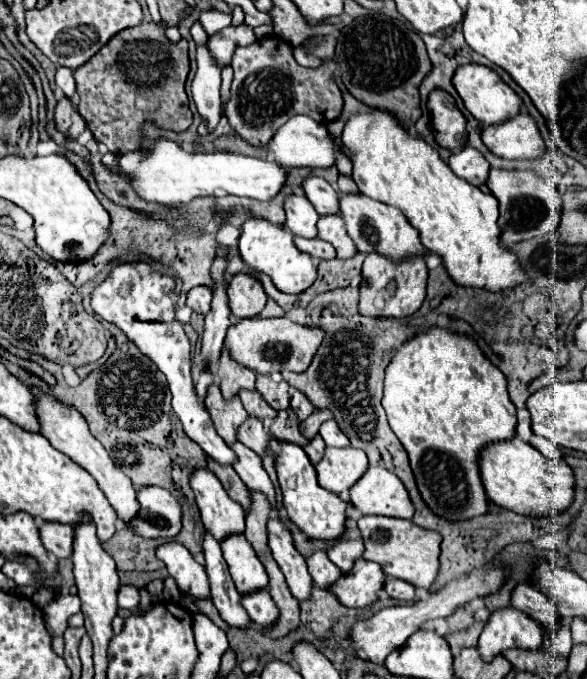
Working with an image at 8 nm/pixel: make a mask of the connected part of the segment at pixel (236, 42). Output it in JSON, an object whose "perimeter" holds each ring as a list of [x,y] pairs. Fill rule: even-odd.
{"perimeter":[[[240,24],[238,28],[224,28],[220,32],[216,32],[214,36],[208,38],[208,48],[212,48],[212,58],[216,60],[216,64],[220,64],[220,68],[228,66],[232,60],[232,54],[238,46],[248,46],[256,42],[254,30],[246,24]]]}

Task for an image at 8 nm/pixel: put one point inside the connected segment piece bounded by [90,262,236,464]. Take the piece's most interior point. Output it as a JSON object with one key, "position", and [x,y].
{"position":[134,297]}

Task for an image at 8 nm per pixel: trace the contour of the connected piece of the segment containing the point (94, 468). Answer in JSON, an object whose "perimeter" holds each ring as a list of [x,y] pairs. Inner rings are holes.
{"perimeter":[[[44,394],[38,398],[38,416],[40,416],[42,434],[50,440],[50,444],[56,450],[60,450],[62,454],[70,456],[70,460],[76,462],[78,466],[82,466],[86,472],[90,472],[92,478],[96,480],[98,488],[104,492],[104,496],[108,498],[108,502],[116,510],[118,520],[122,524],[130,524],[130,520],[134,520],[136,512],[140,510],[140,504],[136,500],[136,490],[132,488],[132,482],[128,480],[128,476],[124,476],[124,472],[120,472],[120,468],[114,466],[114,462],[108,456],[108,452],[104,450],[104,446],[90,434],[88,424],[80,416],[80,412],[76,412],[72,406],[60,404],[54,396]]]}

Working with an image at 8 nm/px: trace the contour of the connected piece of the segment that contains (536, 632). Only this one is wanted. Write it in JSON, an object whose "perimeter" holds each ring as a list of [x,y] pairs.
{"perimeter":[[[516,608],[496,610],[486,622],[476,644],[480,658],[490,662],[508,648],[536,650],[544,642],[544,628]]]}

